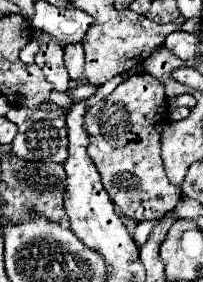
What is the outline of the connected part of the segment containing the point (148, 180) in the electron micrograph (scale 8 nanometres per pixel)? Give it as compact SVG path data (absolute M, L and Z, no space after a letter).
M133 74L131 78L123 80L107 98L99 100L95 106L91 106L85 114L85 130L91 136L89 144L89 156L93 158L103 188L119 208L119 212L131 220L143 222L143 220L157 220L163 218L167 212L175 208L179 202L181 188L173 186L169 178L165 176L165 168L161 162L161 130L167 122L167 96L165 96L165 84L159 78L153 78L151 74Z

